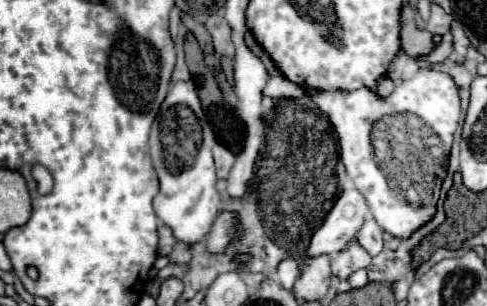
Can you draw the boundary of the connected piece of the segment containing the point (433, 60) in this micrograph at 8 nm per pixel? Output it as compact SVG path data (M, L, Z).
M446 32L446 34L442 36L442 44L440 44L438 48L434 48L434 50L432 50L430 54L426 54L426 56L418 56L418 60L424 60L424 62L428 62L428 64L440 64L440 62L444 62L450 54L452 54L452 34Z

